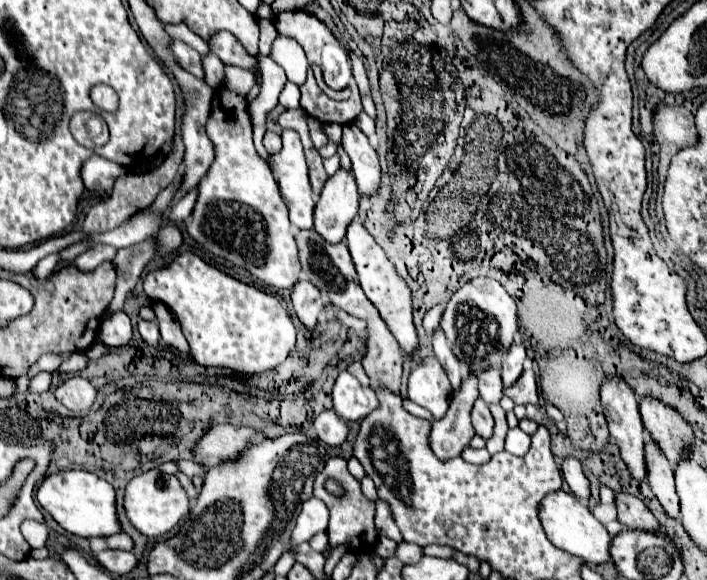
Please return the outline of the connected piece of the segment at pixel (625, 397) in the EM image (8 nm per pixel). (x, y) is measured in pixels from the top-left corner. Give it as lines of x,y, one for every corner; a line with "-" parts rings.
609,378
601,388
601,404
603,404
605,418
609,422
611,438
615,440
623,462
627,464
635,480
645,482
647,480
647,464
645,464
645,438
647,436
643,430
643,422
641,422
641,414
639,414
639,406
637,406
633,390
619,378

